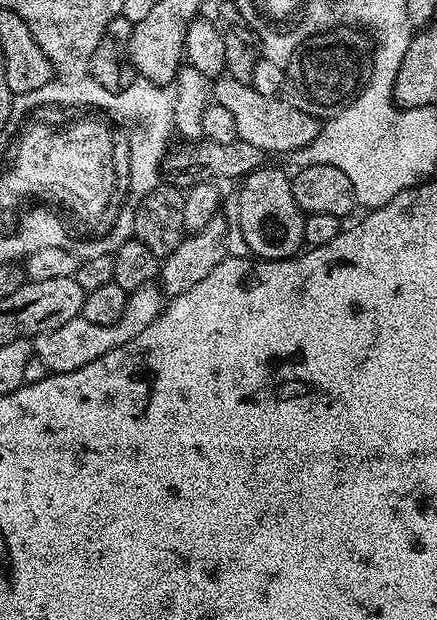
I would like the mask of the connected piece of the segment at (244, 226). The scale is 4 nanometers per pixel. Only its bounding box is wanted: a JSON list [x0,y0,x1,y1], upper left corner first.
[236,165,305,260]

